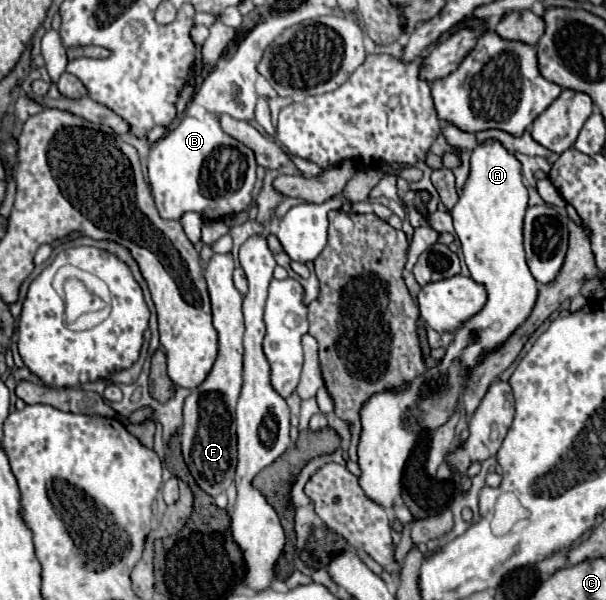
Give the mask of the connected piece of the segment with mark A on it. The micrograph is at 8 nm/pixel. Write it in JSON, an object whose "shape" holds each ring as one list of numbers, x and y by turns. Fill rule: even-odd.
{"shape":[[497,139,479,143,471,153,471,171,459,195,459,201,451,209,453,227,461,241,461,251,471,277,485,285,487,303,479,315,471,317,449,345,447,355,437,367,411,381,405,391,385,391,373,395,361,409,363,433,359,441,359,485,367,497,375,499,383,507,391,507,401,495,401,477,407,457,411,455,419,425,423,429,435,429,447,421,447,415,455,409,463,393,467,371,479,363,483,351,499,347,511,331,515,331,523,319,531,313,537,299,537,281,533,279,523,251,523,215,527,209,527,187,523,185,521,163,509,153],[419,419,419,425,417,425]]}

